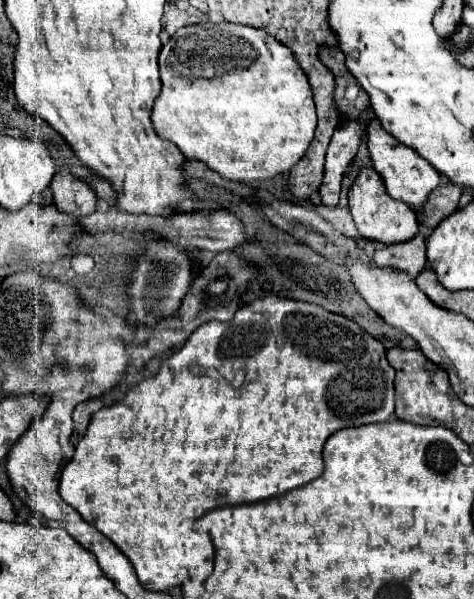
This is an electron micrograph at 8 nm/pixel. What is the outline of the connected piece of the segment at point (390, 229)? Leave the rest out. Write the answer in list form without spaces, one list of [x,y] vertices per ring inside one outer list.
[[[372,168],[360,170],[358,178],[354,180],[348,192],[348,204],[350,204],[352,218],[356,222],[356,228],[364,238],[372,238],[382,244],[396,244],[396,242],[412,240],[418,234],[418,226],[420,226],[418,214],[408,204],[402,204],[400,200],[390,198],[386,192],[386,186],[382,184],[382,178]]]

